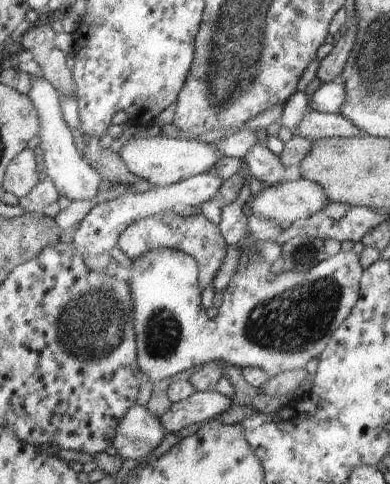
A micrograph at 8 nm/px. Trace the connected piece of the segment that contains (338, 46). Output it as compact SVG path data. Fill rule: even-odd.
M356 20L350 24L349 29L345 33L340 33L337 36L333 51L325 59L321 60L317 73L317 78L321 80L321 84L333 82L334 79L343 74L343 69L355 44L356 31L358 29Z

